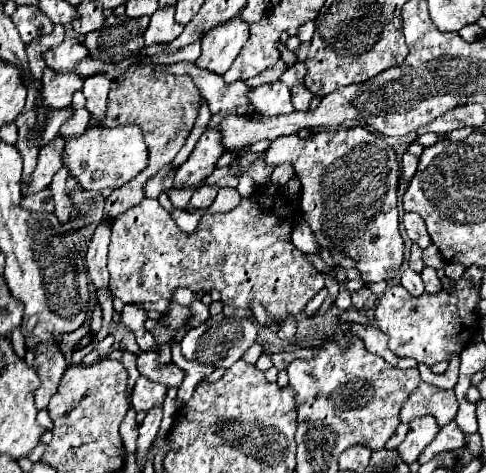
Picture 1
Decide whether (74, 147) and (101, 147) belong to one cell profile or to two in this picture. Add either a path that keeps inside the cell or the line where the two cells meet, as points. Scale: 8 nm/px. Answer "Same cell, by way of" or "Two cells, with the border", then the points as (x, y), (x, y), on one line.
Same cell, by way of (88, 143)

